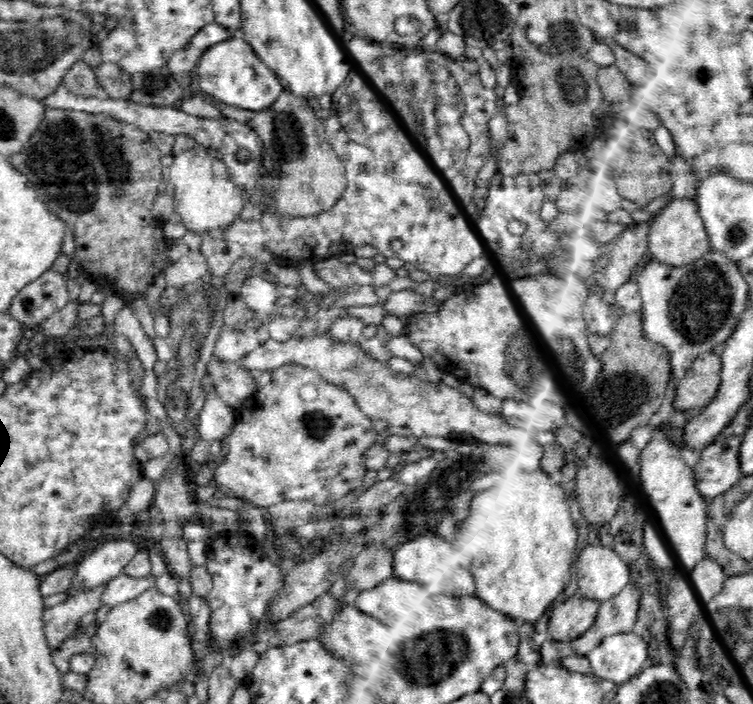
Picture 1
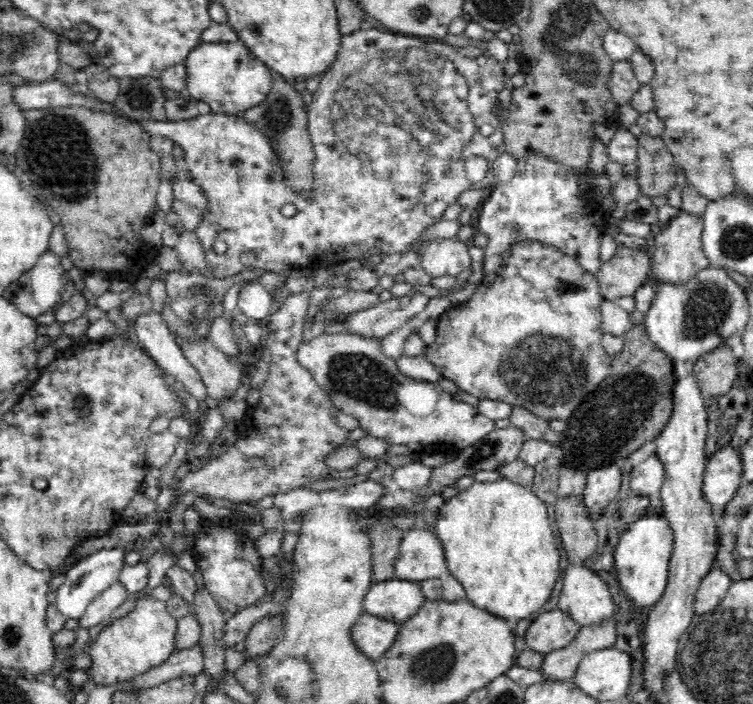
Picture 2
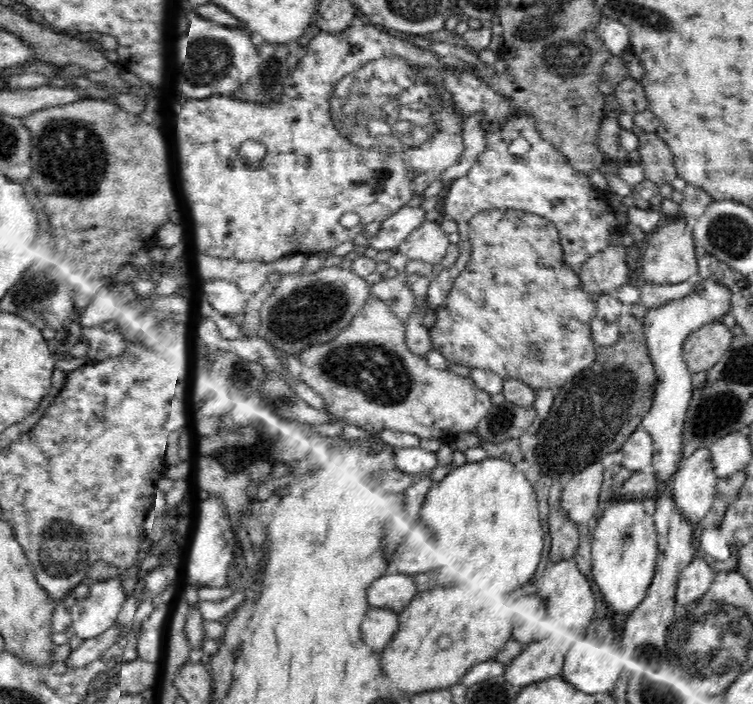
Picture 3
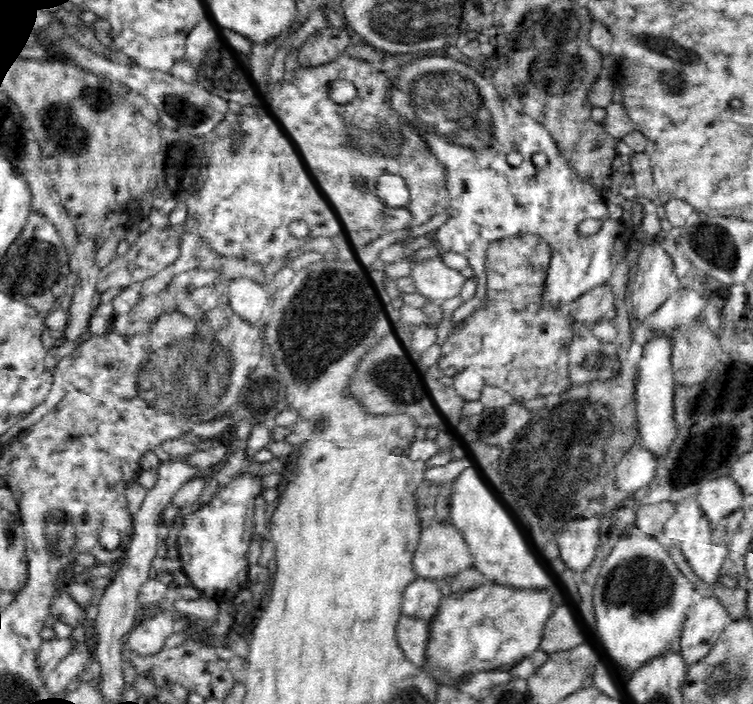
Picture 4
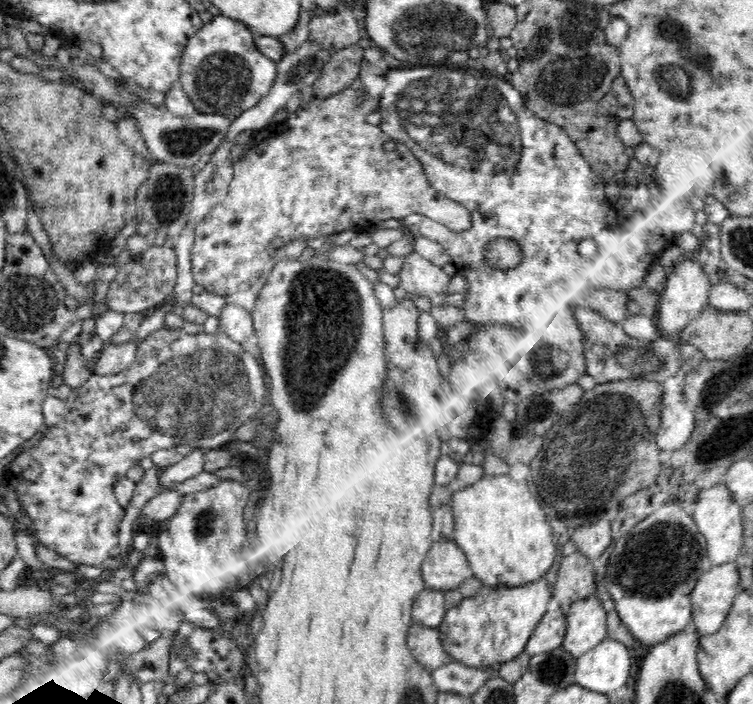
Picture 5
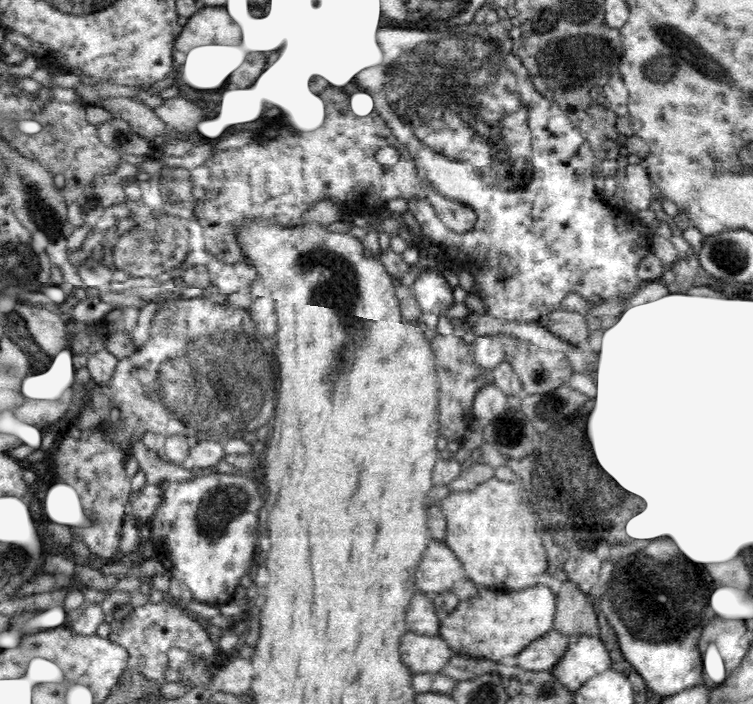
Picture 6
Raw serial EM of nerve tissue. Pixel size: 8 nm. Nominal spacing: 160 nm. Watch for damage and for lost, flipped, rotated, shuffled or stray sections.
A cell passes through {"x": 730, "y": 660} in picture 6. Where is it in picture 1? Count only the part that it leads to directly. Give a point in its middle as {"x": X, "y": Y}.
{"x": 706, "y": 582}

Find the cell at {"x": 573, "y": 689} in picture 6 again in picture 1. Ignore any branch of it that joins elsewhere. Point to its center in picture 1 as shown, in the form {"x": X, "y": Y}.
{"x": 601, "y": 574}

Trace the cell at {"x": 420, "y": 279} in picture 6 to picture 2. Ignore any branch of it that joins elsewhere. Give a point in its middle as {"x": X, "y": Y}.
{"x": 443, "y": 257}

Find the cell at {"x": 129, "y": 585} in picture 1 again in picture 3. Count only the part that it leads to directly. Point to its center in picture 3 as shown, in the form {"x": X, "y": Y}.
{"x": 92, "y": 649}

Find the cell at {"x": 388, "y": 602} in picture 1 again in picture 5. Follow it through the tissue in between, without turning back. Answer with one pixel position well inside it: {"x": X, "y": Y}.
{"x": 430, "y": 610}

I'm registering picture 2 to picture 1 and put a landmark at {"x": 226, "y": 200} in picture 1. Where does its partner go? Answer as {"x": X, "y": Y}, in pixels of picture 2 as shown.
{"x": 218, "y": 201}

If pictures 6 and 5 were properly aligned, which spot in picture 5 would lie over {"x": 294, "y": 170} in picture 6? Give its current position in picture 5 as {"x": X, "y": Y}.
{"x": 289, "y": 184}

